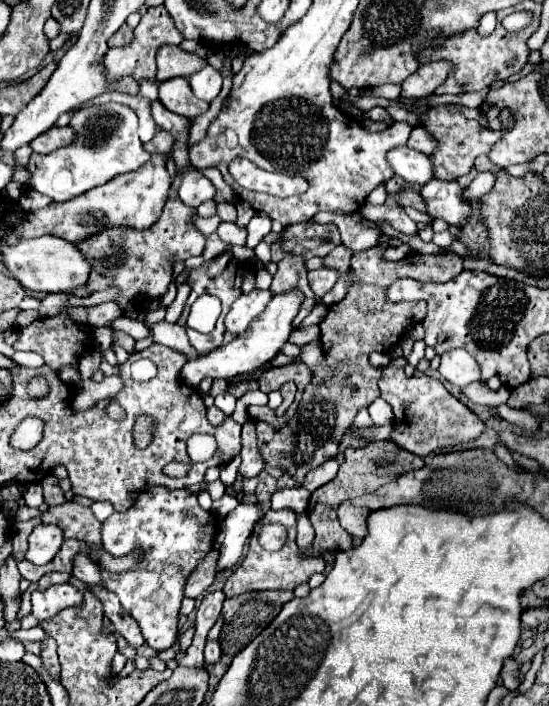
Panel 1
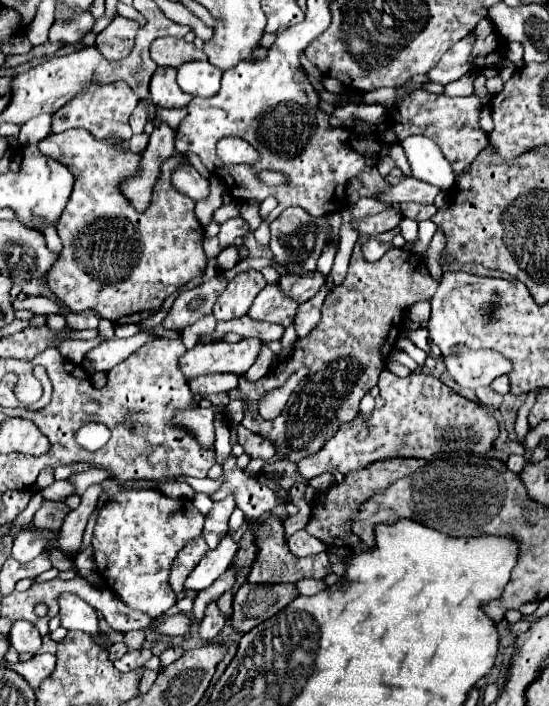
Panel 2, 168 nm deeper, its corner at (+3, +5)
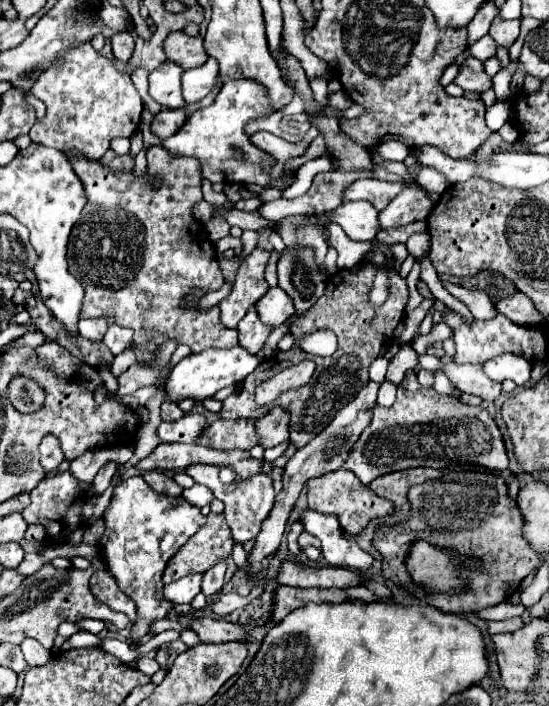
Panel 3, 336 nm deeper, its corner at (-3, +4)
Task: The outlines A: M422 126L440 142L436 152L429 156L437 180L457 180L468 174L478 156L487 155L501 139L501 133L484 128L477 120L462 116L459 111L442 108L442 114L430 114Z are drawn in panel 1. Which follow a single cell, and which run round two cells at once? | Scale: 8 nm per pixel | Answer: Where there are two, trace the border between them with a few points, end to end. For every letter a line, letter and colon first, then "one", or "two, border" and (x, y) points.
A: one

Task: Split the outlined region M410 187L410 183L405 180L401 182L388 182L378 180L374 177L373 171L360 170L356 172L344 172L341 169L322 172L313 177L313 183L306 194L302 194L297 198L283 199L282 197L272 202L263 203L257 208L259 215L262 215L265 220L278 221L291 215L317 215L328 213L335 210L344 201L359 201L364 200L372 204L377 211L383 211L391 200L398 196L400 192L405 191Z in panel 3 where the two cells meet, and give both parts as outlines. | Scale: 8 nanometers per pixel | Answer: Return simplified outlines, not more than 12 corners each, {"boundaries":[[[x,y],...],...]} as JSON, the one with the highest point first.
{"boundaries":[[[373,171],[322,172],[306,194],[263,203],[265,220],[335,210],[354,180]],[[375,177],[348,185],[344,201],[364,200],[383,211],[405,180],[388,182]]]}

